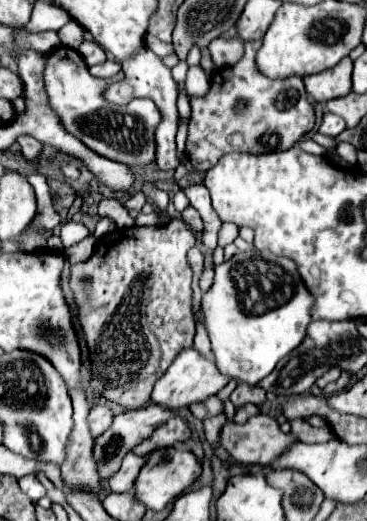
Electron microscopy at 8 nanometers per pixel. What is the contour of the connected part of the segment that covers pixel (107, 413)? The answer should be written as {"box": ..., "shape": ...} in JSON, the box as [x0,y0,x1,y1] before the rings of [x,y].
{"box":[87,403,113,437],"shape":[[[103,403],[95,405],[87,415],[89,431],[91,431],[93,437],[99,437],[99,433],[103,433],[111,425],[111,421],[113,421],[113,411]]]}

